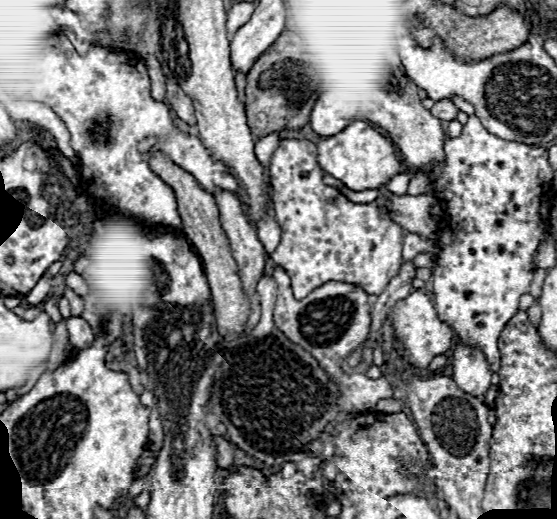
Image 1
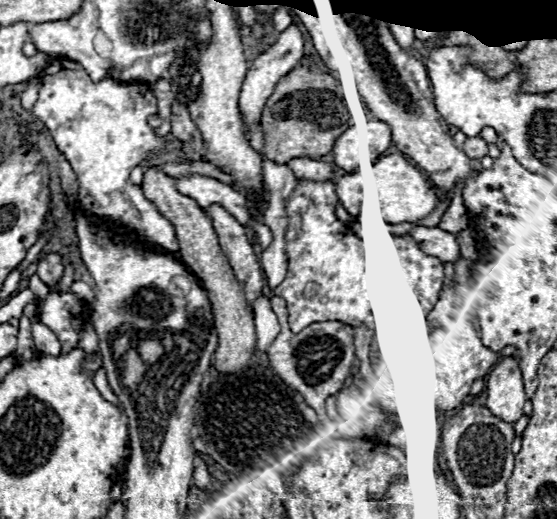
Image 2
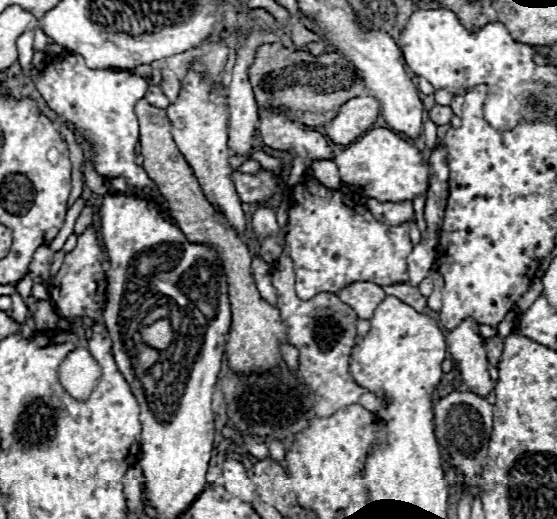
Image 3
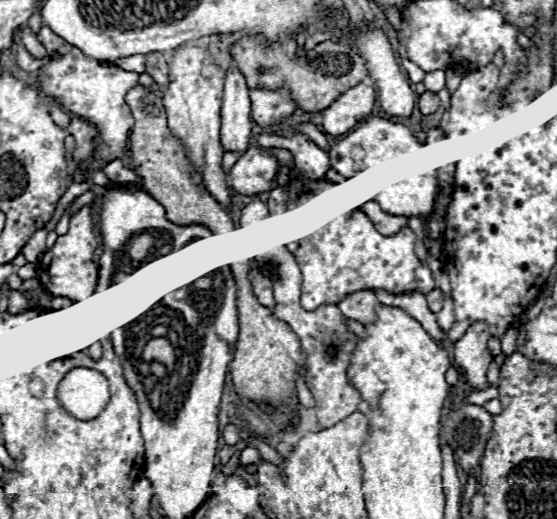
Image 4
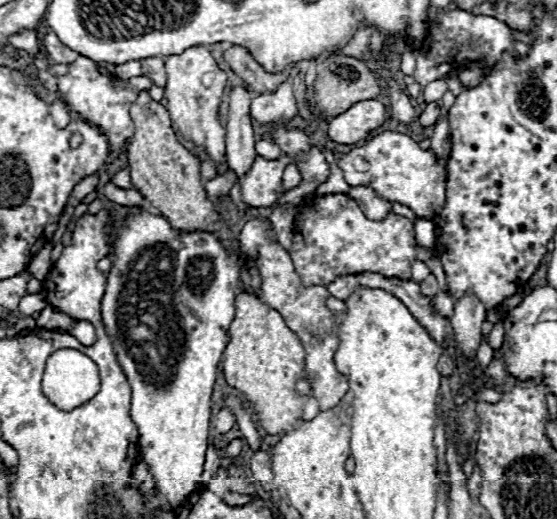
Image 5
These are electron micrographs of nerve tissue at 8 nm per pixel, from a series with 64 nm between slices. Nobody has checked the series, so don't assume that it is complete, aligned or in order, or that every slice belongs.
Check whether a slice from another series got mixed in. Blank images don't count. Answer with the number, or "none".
none

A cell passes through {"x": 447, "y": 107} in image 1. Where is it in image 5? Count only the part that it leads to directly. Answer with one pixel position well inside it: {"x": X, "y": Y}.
{"x": 430, "y": 116}

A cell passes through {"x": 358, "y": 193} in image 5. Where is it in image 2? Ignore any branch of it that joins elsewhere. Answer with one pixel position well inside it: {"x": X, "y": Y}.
{"x": 436, "y": 241}

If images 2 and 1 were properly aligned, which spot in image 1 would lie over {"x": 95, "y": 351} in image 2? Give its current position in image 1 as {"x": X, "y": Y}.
{"x": 122, "y": 341}

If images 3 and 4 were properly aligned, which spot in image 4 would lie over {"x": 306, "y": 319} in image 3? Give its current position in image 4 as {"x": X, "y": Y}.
{"x": 312, "y": 332}

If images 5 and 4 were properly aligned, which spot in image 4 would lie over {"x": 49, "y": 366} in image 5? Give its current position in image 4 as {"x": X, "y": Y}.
{"x": 58, "y": 383}

